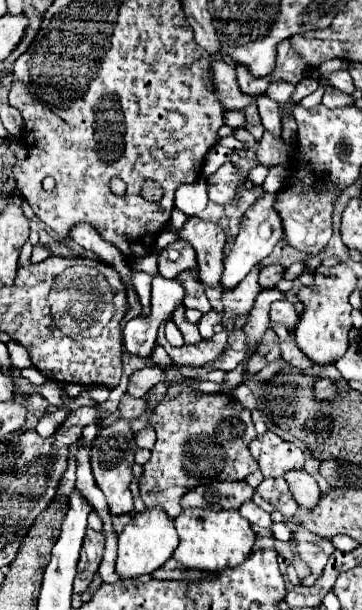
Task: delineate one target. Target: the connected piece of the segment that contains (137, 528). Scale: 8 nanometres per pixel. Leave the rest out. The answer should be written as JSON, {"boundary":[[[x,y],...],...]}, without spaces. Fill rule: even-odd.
{"boundary":[[[147,508],[145,512],[137,512],[133,514],[125,530],[119,534],[119,554],[115,562],[117,576],[121,580],[127,580],[137,578],[141,574],[151,574],[173,556],[175,548],[177,548],[177,532],[173,520],[169,520],[161,508]]]}

